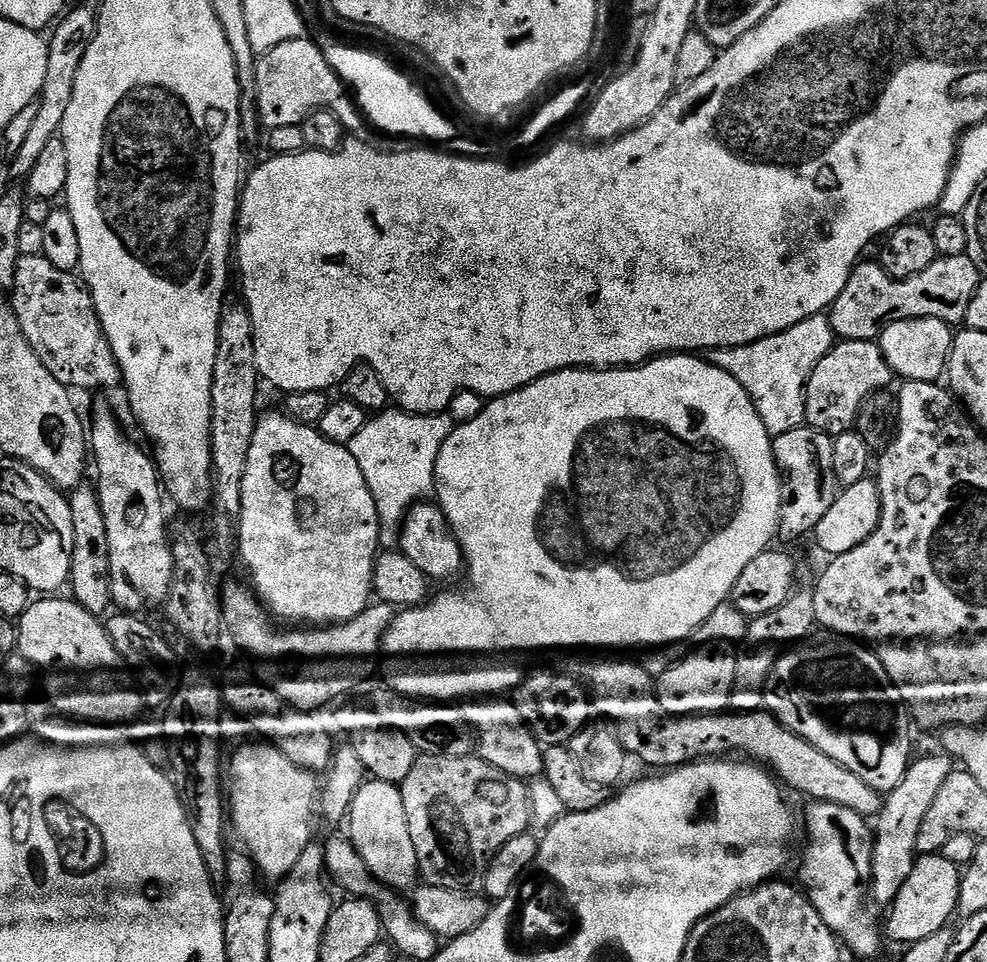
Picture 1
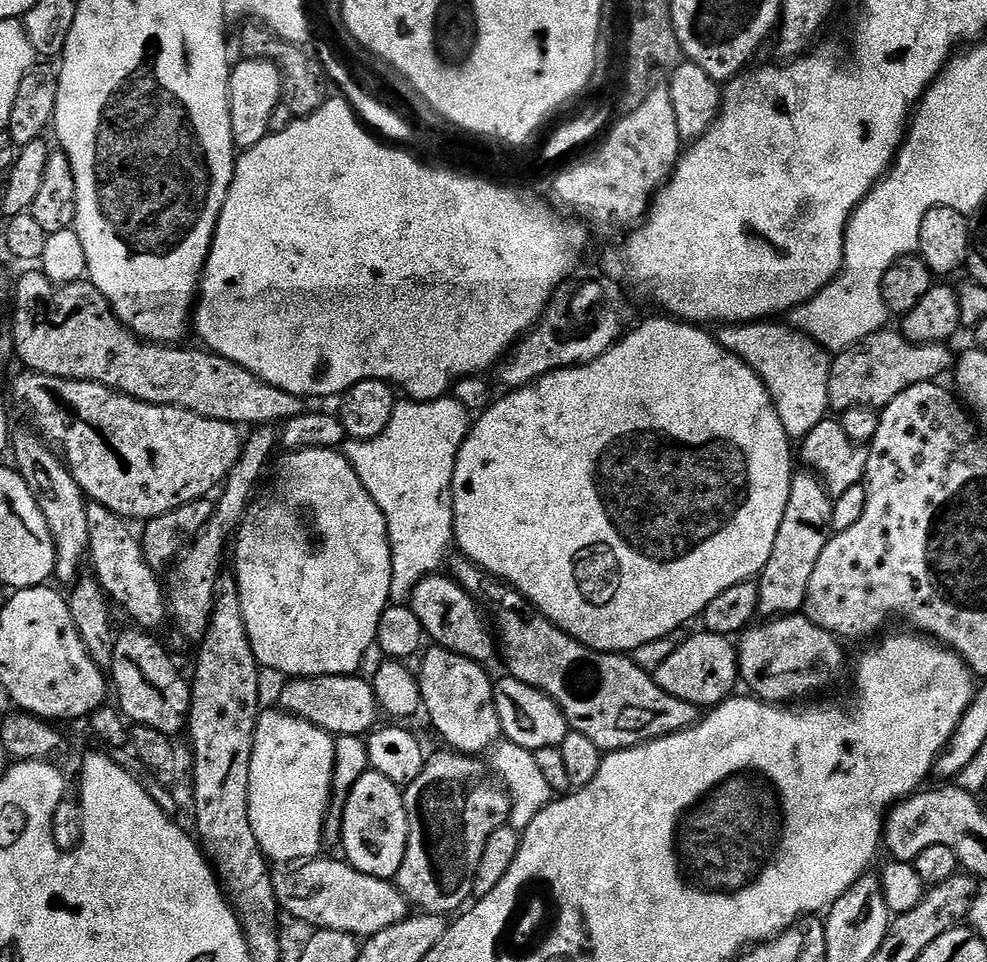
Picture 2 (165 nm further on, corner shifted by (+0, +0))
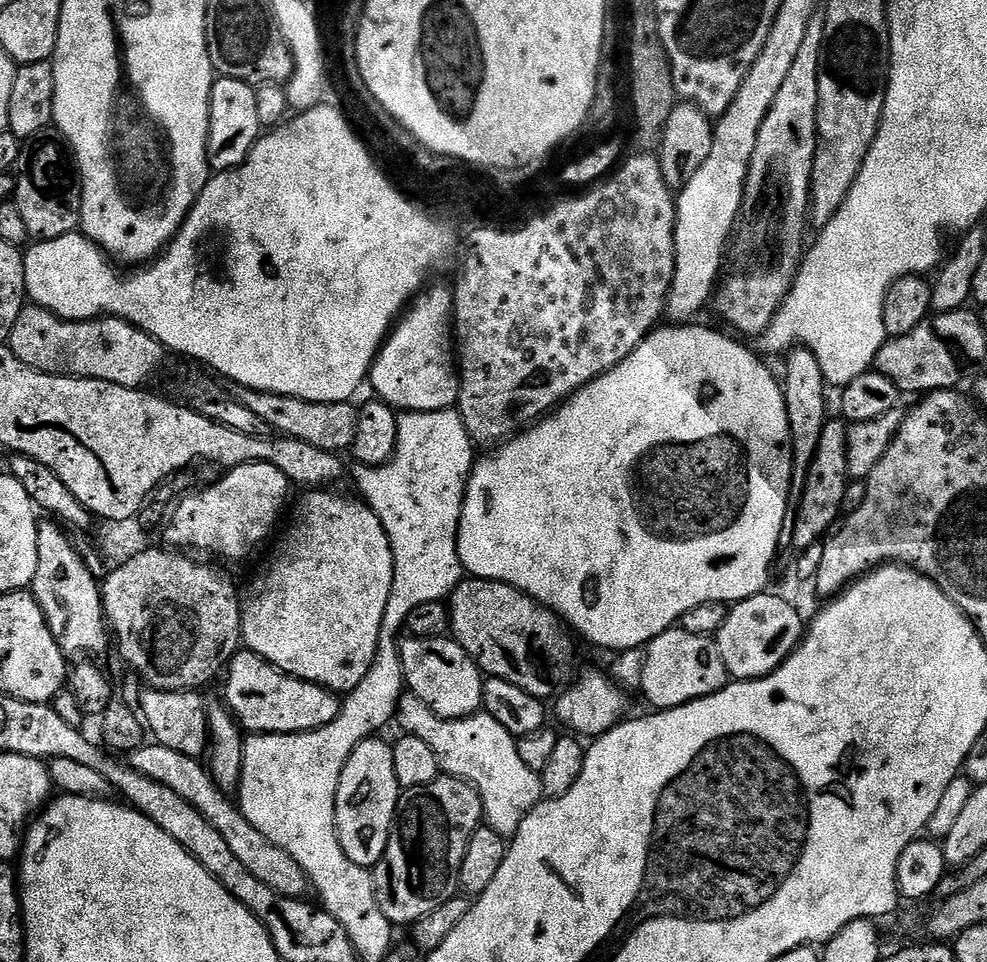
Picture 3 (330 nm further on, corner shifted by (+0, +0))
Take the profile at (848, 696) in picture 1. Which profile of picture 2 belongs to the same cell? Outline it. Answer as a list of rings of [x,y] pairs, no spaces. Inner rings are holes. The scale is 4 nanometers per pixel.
[[[789,614],[760,623],[749,627],[738,640],[740,680],[748,683],[747,691],[753,697],[784,706],[789,703],[788,696],[824,692],[843,674],[843,643],[831,632],[814,626],[807,616]]]

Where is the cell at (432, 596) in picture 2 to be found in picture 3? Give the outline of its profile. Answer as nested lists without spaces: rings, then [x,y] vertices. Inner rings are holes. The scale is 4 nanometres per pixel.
[[[464,578],[446,603],[451,639],[457,640],[462,650],[470,654],[470,658],[479,666],[485,677],[493,676],[505,680],[526,690],[526,694],[541,698],[555,697],[573,679],[577,671],[576,648],[572,645],[573,633],[561,623],[556,613],[549,612],[531,596],[525,596],[514,586],[497,580]]]

